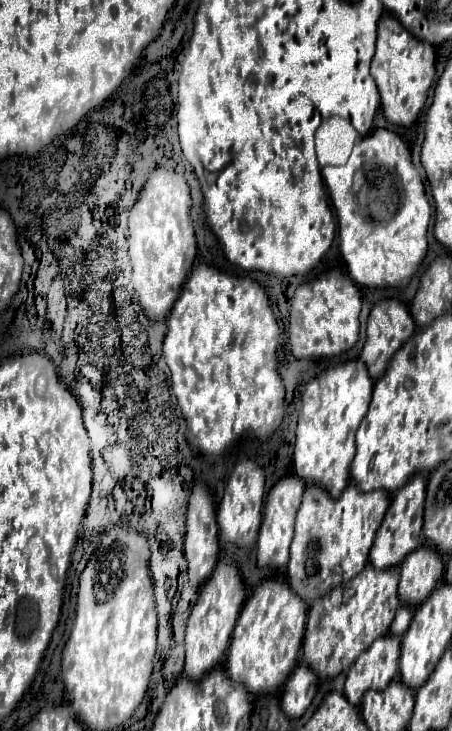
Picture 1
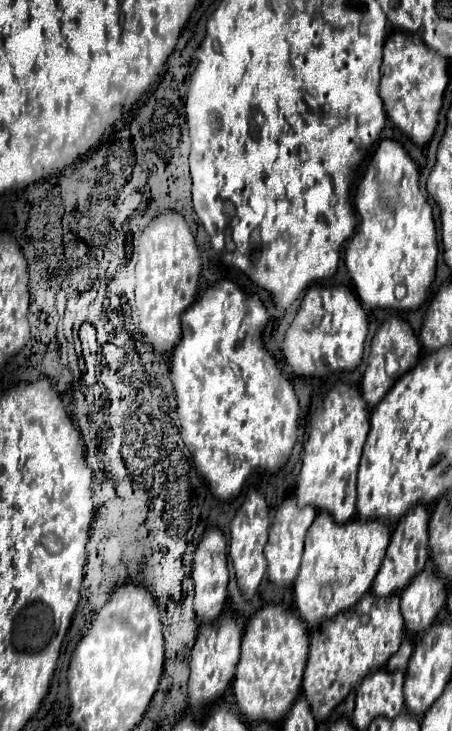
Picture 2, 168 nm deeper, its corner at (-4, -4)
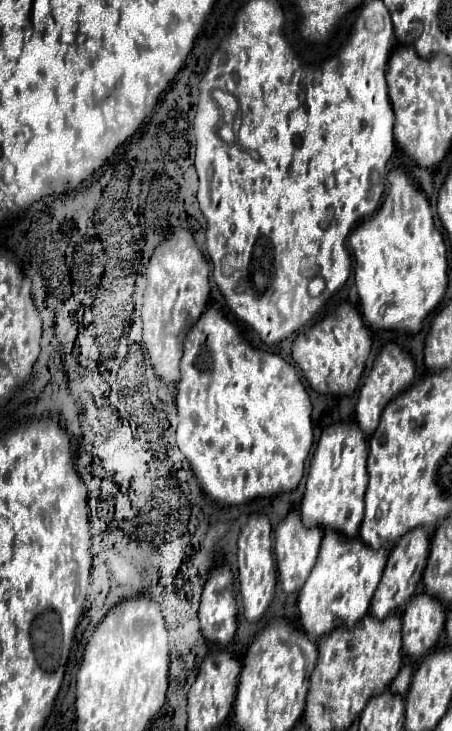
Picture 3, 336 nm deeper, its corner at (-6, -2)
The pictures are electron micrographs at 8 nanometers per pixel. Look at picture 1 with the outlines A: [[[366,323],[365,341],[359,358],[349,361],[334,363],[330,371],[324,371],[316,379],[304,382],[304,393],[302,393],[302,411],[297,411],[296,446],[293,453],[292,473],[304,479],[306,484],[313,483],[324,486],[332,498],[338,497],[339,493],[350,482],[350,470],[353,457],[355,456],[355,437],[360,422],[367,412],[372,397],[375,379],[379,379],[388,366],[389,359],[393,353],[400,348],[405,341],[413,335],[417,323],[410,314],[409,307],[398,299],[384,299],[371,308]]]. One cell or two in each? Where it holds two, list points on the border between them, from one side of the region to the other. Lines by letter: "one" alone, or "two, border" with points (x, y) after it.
A: two, border (358, 358), (365, 364), (368, 374), (374, 380)

